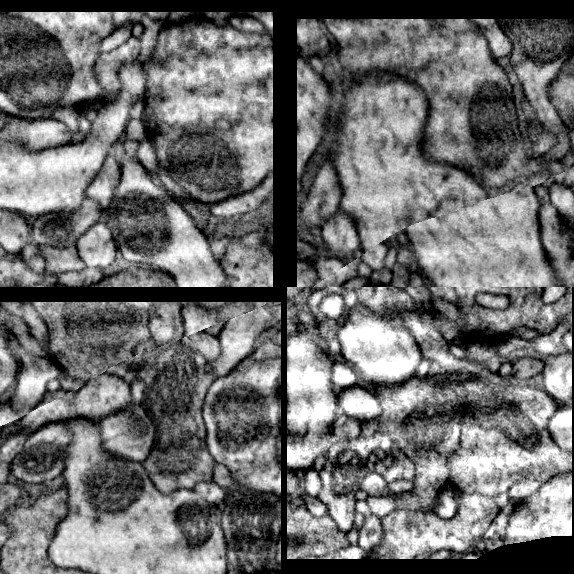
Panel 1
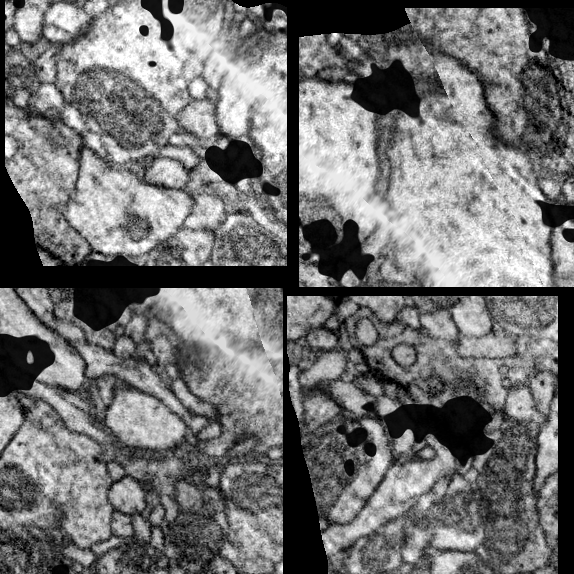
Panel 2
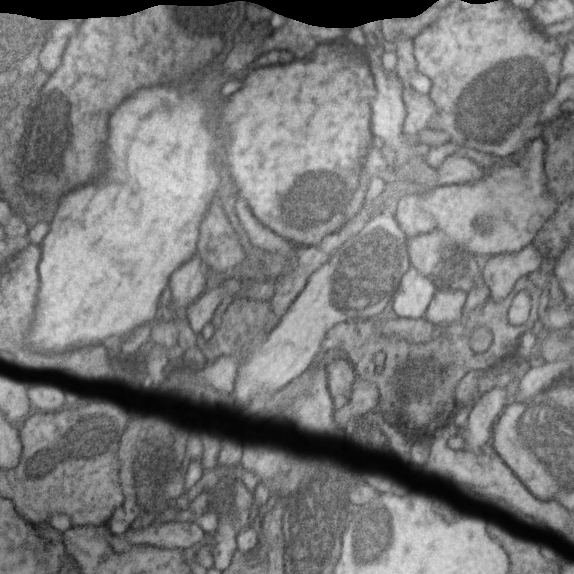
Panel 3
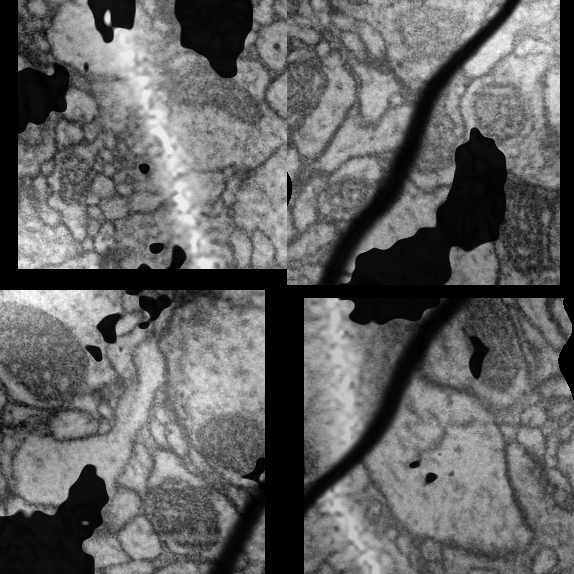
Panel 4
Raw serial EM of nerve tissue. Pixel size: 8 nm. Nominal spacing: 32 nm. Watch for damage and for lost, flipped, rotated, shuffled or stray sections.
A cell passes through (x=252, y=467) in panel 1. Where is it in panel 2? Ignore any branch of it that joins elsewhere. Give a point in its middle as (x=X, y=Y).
(x=49, y=477)

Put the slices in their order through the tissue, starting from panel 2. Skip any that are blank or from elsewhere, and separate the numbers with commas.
2, 3, 4, 1

